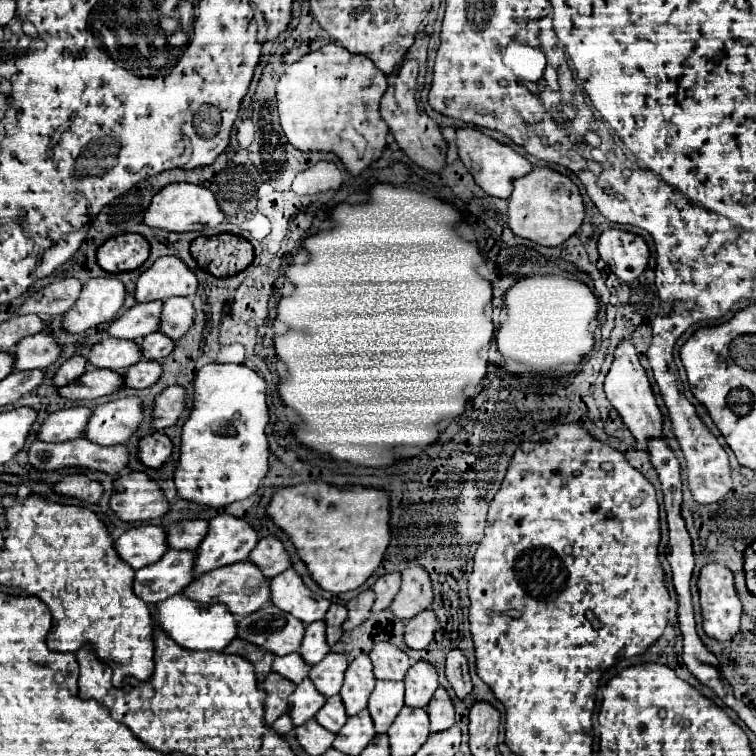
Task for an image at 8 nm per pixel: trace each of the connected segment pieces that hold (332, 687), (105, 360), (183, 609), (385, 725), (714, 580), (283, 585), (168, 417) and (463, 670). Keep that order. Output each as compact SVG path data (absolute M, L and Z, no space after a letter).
M329 652L319 664L315 664L309 672L311 682L315 684L315 688L323 694L323 696L335 696L339 694L341 686L343 686L343 674L347 670L349 662L345 658L345 654L337 654L337 652Z
M109 336L91 348L89 364L93 364L95 368L125 372L129 366L137 364L141 358L143 358L143 352L137 342Z
M175 594L167 598L167 602L159 602L153 620L155 626L165 630L179 646L189 650L221 652L237 636L237 618L229 612L225 604L199 604L185 594Z
M379 680L369 698L369 712L375 722L377 734L383 734L393 724L395 716L403 708L403 682Z
M707 564L699 574L703 630L715 640L729 640L739 632L743 604L733 584L733 572L723 564Z
M293 568L271 578L271 602L305 624L323 620L331 606L325 598L313 598L313 592Z
M169 386L165 392L161 392L155 398L155 410L153 410L153 428L163 430L167 426L173 426L187 404L187 390L183 386Z
M451 650L447 654L447 668L445 668L447 680L451 684L451 688L455 690L457 698L465 698L471 692L471 676L469 676L469 664L467 658L461 650Z

